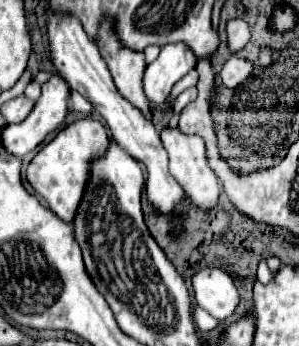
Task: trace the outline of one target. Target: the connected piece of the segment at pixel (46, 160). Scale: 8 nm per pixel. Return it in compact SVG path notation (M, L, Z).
M85 117L63 127L29 163L27 181L29 185L47 201L49 209L57 213L65 223L71 223L71 215L75 215L75 207L79 207L79 199L83 197L83 185L87 179L87 171L91 169L91 155L95 151L103 151L107 147L109 133L101 121Z

